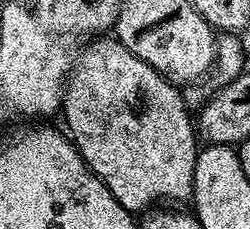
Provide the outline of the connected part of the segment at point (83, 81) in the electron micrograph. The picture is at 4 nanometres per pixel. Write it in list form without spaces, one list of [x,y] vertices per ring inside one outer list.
[[[101,36],[89,44],[89,54],[76,59],[64,83],[60,108],[60,113],[65,114],[64,129],[82,160],[109,189],[111,196],[131,212],[145,212],[158,204],[188,203],[193,197],[193,169],[199,138],[195,133],[194,119],[193,122],[189,119],[189,110],[177,91],[180,89],[155,72],[151,64],[139,60],[139,56],[118,42],[116,37]]]

